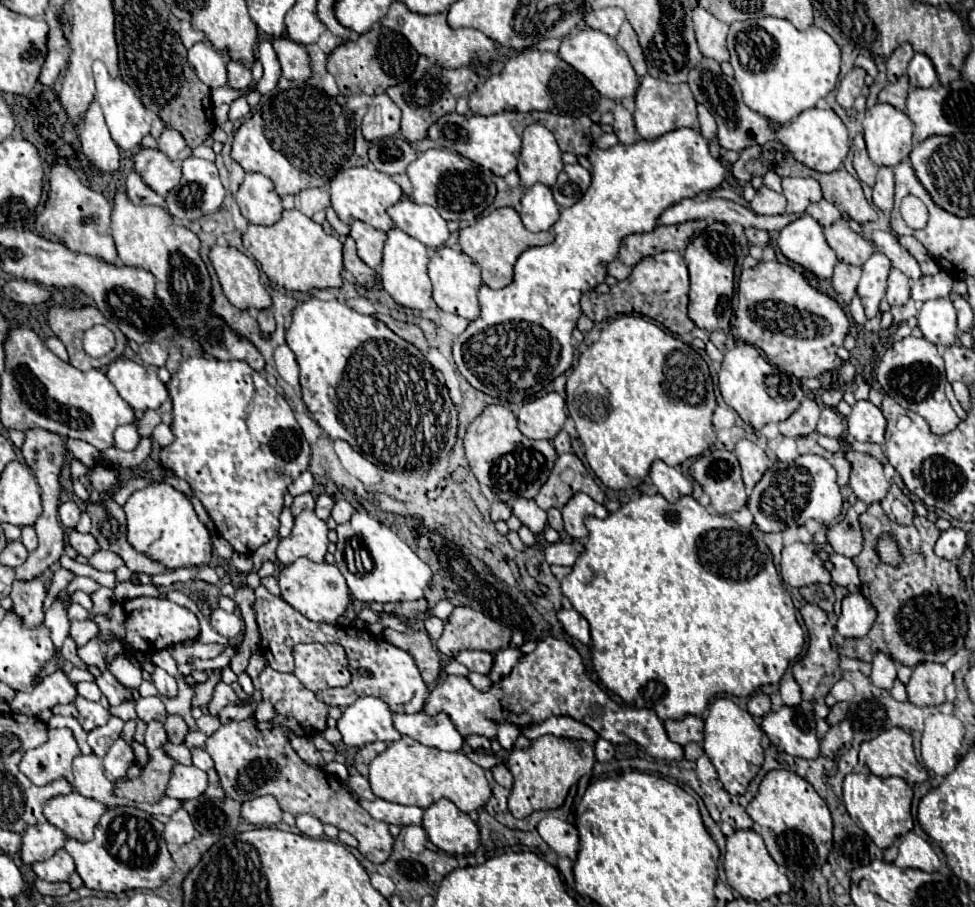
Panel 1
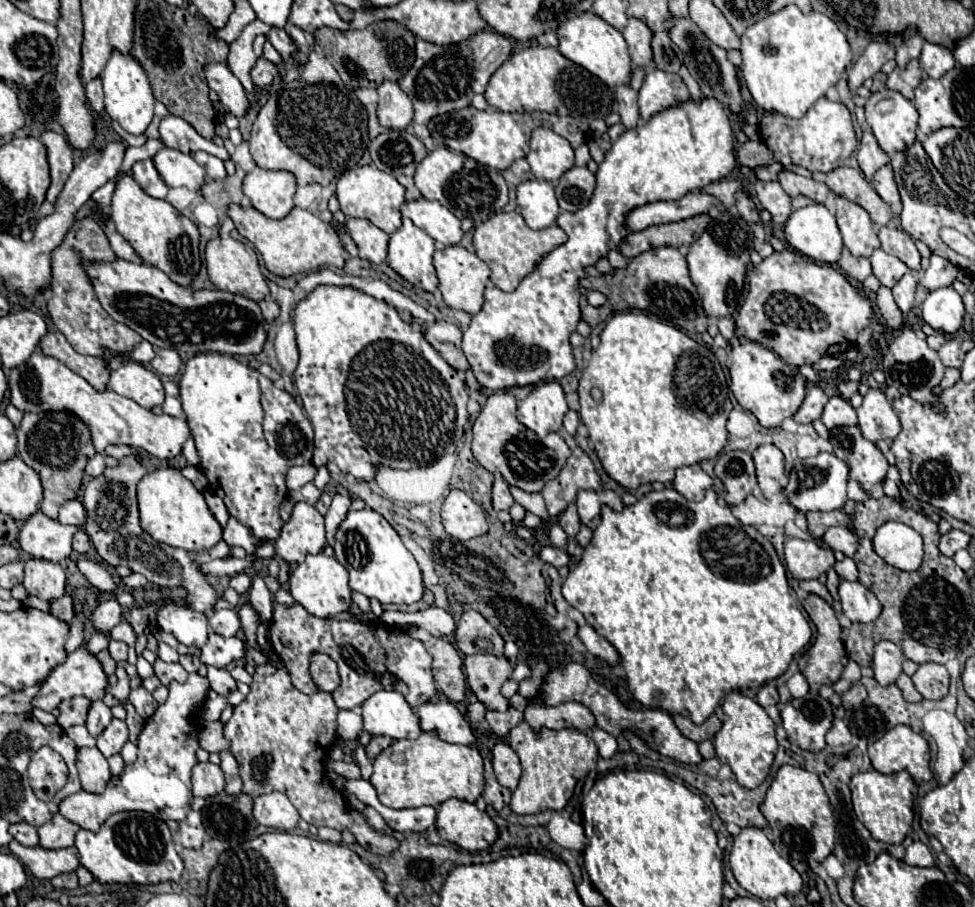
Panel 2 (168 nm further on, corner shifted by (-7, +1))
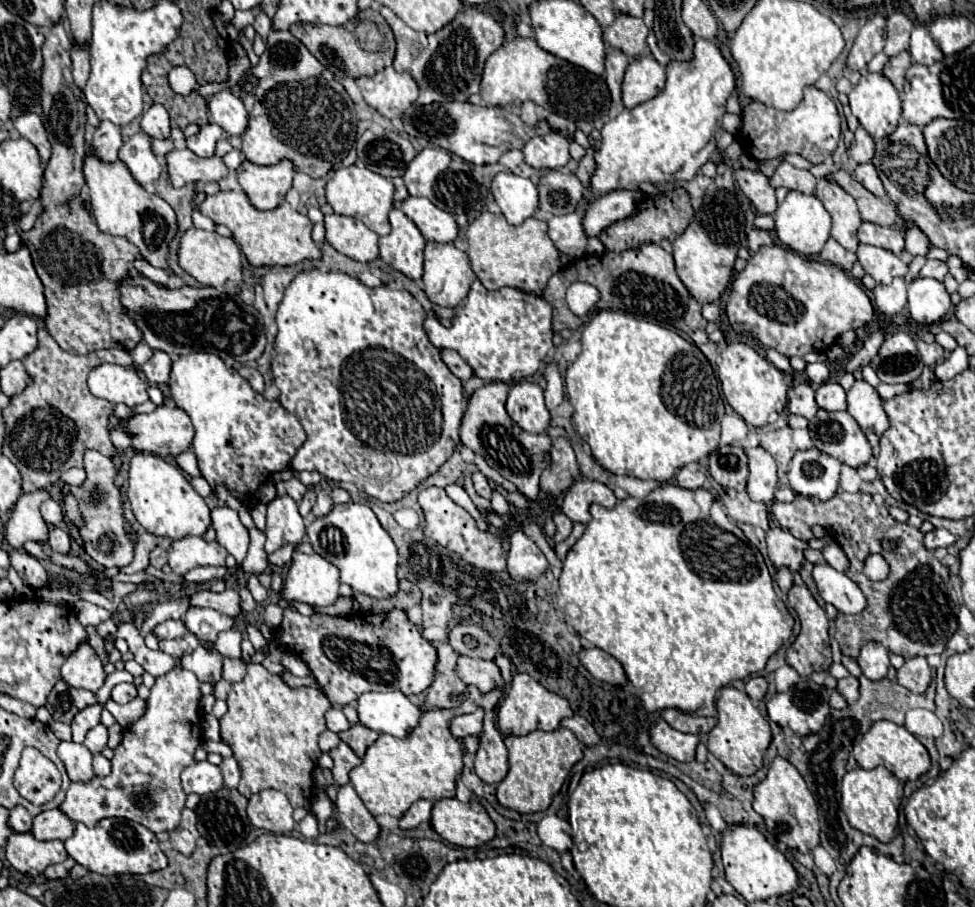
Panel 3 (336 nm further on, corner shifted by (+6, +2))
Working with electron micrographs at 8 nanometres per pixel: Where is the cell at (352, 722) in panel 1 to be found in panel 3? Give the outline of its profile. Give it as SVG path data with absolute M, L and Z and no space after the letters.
M366 692L358 698L356 710L364 726L396 738L408 736L422 714L402 692Z

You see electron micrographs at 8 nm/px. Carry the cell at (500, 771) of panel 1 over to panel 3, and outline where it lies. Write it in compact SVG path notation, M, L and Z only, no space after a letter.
M495 710L486 712L484 732L480 736L480 748L476 752L474 770L486 784L498 784L508 772L508 750L502 734L494 726Z

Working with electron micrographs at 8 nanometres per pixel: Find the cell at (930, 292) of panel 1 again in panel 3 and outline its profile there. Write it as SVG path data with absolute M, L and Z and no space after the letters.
M926 260L924 268L920 270L920 276L930 276L936 280L944 280L946 274L948 274L948 264L942 260Z

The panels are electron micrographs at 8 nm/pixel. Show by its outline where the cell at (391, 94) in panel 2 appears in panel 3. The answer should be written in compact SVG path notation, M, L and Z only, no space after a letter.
M392 66L376 72L370 78L358 78L356 82L366 104L376 108L386 118L402 116L420 94L410 72L396 72Z

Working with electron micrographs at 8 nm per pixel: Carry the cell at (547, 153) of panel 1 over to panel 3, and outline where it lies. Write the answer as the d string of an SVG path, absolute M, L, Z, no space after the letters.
M548 132L546 136L536 136L526 142L524 146L524 156L526 164L534 168L548 168L548 170L558 170L566 166L570 160L568 154L568 138L558 134L558 132Z

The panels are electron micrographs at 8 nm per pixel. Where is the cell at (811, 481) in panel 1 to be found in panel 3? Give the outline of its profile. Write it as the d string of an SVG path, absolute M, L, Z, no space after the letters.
M810 448L796 452L790 460L788 480L796 494L816 500L830 500L838 490L842 462L830 454Z

